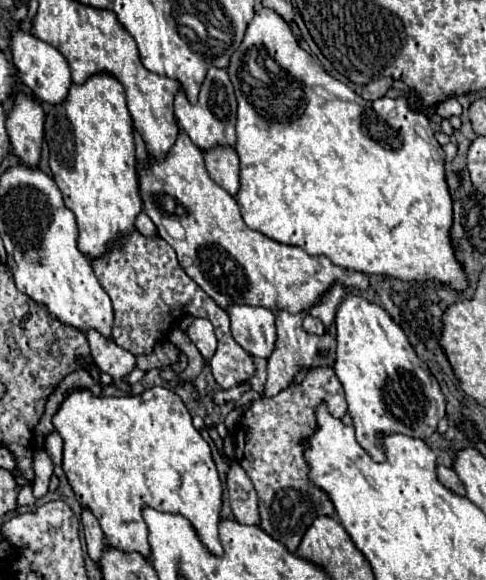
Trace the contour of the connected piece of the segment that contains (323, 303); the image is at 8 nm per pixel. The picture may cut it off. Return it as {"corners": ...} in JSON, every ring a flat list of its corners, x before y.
{"corners":[[336,284,336,286,332,286,332,290,326,294,326,296,322,296,322,300,310,310,310,314,312,316,316,316,316,318,320,318,324,324,326,324,326,328,334,322,334,314,336,314,336,306,340,304,340,300,346,296,346,288,344,286,340,286,340,284]]}

